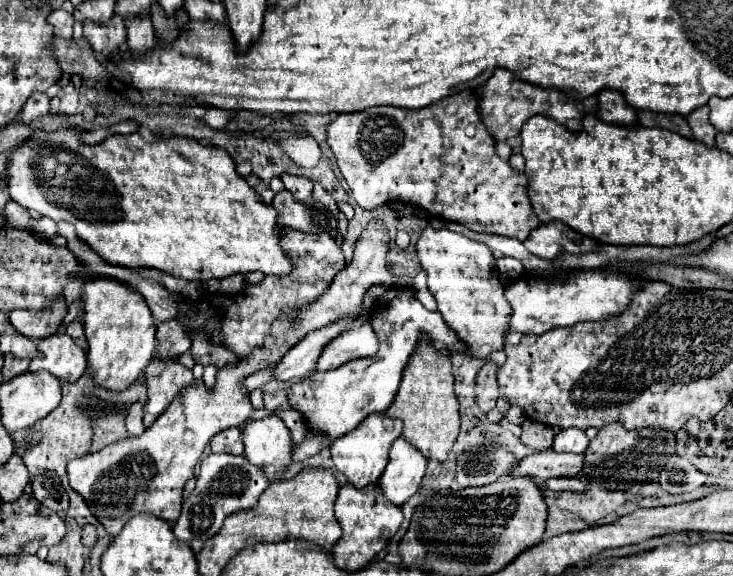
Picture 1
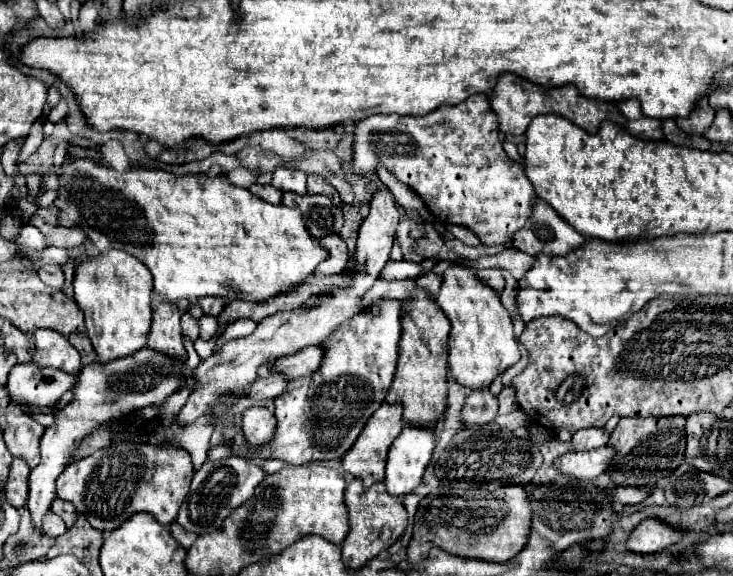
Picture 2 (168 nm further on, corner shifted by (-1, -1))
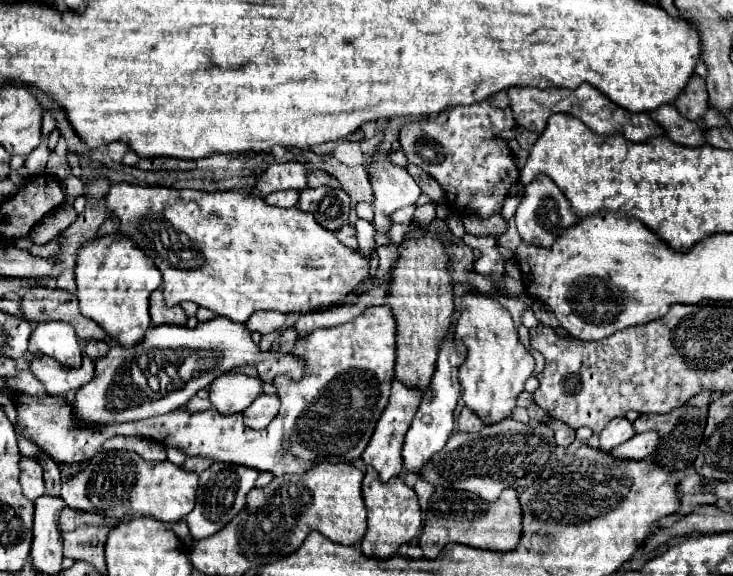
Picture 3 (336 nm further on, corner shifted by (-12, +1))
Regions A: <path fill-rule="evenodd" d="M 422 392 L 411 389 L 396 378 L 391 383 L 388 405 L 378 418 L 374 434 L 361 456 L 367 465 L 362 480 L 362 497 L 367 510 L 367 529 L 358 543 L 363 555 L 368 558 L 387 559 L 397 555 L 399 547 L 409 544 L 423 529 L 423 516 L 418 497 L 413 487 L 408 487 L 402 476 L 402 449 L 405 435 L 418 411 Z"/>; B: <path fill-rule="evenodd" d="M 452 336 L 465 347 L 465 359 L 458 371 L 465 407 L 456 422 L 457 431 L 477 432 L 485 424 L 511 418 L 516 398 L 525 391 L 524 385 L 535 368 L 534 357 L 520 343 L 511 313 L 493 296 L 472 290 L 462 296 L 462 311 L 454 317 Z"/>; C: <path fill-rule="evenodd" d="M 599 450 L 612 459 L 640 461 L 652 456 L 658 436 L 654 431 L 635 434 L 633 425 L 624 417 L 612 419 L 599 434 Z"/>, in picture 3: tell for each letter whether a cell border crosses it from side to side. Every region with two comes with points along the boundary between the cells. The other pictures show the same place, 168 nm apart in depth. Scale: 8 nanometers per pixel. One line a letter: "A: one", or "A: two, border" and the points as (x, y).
A: two, border (367, 466), (370, 466), (383, 481), (392, 476), (401, 476)
B: two, border (465, 407), (467, 406), (485, 423)
C: two, border (634, 433), (625, 441), (605, 452)

